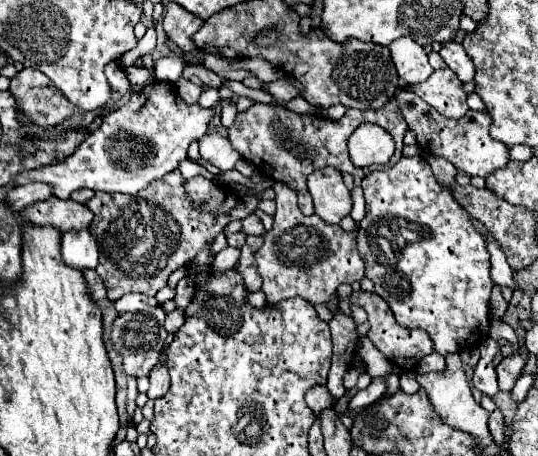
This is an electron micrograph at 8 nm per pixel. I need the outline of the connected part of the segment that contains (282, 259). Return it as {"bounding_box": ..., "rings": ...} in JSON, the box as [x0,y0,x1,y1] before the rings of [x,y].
{"bounding_box":[255,182,365,306],"rings":[[[275,182],[273,190],[277,194],[275,224],[265,234],[263,246],[255,252],[267,304],[273,306],[293,296],[303,296],[311,304],[325,304],[337,292],[339,284],[359,282],[365,274],[365,266],[357,252],[355,232],[345,232],[339,224],[323,222],[317,214],[301,214],[297,194],[283,182]]]}

